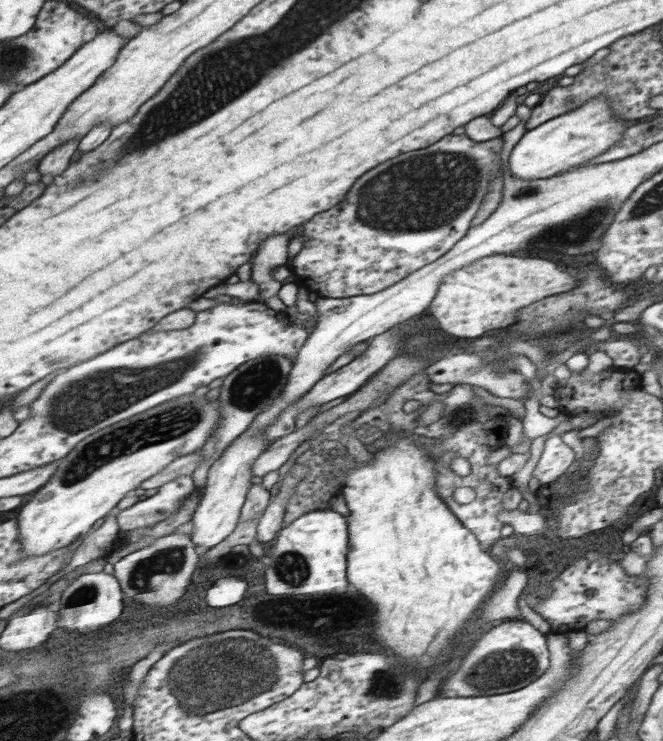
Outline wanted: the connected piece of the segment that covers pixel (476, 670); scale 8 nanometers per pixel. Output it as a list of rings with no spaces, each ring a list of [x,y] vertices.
[[[504,622],[492,627],[487,634],[473,642],[471,650],[461,660],[459,670],[447,680],[445,690],[453,690],[457,697],[500,695],[518,691],[547,671],[545,636],[526,622]]]

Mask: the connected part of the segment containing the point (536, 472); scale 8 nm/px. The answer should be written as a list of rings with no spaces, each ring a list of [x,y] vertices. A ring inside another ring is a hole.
[[[549,434],[543,445],[543,451],[532,472],[532,477],[540,485],[554,482],[559,476],[568,472],[569,467],[577,460],[573,449],[565,444],[560,435]]]

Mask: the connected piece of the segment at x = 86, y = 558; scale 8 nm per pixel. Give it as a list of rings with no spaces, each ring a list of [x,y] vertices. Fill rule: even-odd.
[[[117,510],[109,513],[109,515],[104,518],[104,523],[101,527],[97,528],[92,536],[87,536],[83,540],[83,544],[81,544],[77,552],[73,554],[73,558],[71,558],[70,563],[67,568],[63,570],[63,573],[69,573],[73,568],[85,566],[85,564],[88,564],[91,560],[105,557],[111,552],[121,533],[117,513]]]

